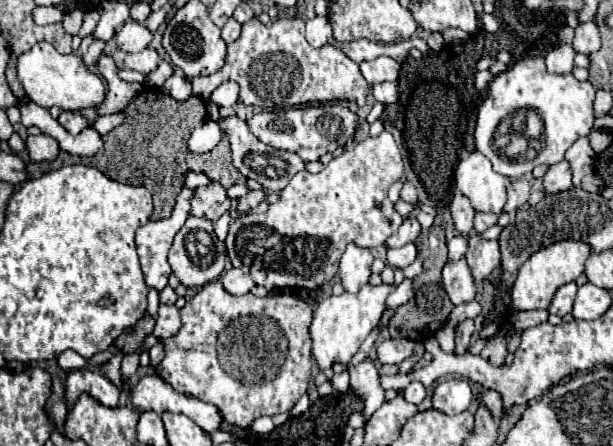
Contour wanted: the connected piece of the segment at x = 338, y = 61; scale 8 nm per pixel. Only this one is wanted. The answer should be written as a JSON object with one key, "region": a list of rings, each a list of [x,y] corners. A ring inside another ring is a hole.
{"region":[[[257,18],[245,22],[241,36],[227,44],[225,66],[211,76],[191,78],[191,84],[193,92],[213,92],[225,80],[233,80],[241,86],[239,98],[243,104],[263,110],[331,100],[345,100],[365,106],[369,92],[369,84],[363,78],[359,64],[355,64],[343,50],[333,44],[325,44],[317,50],[309,46],[303,36],[301,18],[277,20],[269,26],[261,24]]]}

